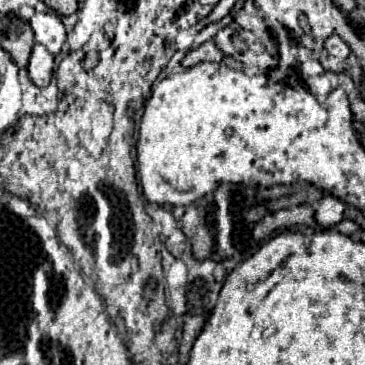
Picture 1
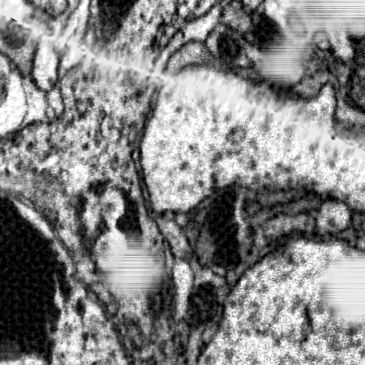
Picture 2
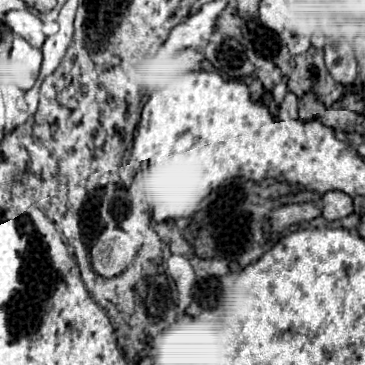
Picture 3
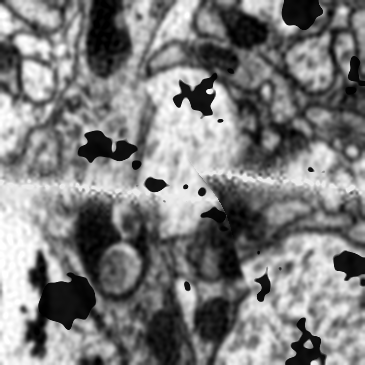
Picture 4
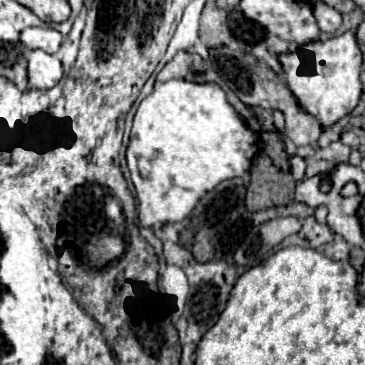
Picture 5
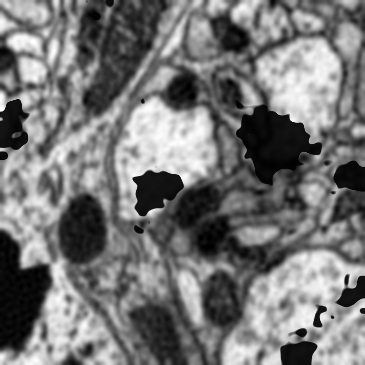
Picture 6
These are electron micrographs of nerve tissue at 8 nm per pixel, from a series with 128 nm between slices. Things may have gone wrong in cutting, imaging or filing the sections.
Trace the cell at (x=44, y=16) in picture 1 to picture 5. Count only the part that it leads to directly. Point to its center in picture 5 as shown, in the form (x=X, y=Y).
(x=47, y=39)

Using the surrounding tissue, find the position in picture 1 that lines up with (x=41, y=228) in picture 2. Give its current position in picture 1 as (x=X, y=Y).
(x=35, y=225)

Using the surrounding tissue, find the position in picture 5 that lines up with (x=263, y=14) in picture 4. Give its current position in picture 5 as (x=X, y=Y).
(x=274, y=19)

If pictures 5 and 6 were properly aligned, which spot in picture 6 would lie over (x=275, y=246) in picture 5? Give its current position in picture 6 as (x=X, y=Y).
(x=289, y=243)

